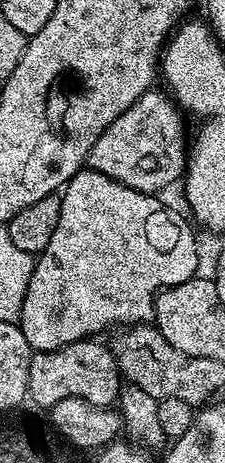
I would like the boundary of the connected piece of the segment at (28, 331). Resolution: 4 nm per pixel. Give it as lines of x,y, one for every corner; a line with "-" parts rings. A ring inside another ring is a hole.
89,166
77,172
61,189
60,195
62,201
60,218
56,218
56,230
52,230
49,245
37,253
31,286
24,294
22,303
20,327
34,352
60,350
77,340
97,337
97,332
106,332
109,328
153,321
154,297
163,288
175,288
195,279
197,272
194,271
198,268
198,240
194,237
195,229
189,223
179,226
171,248
157,244
150,237
150,219
158,208
157,195
132,190
-
53,247
62,250
62,264
43,264
54,252

